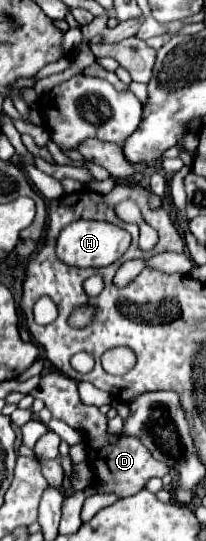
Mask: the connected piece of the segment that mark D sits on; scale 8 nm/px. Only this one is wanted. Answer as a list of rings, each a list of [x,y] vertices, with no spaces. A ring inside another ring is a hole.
[[[48,371],[42,375],[38,387],[32,391],[32,397],[34,399],[42,399],[46,403],[46,407],[50,409],[52,417],[64,421],[66,425],[70,425],[72,429],[84,433],[88,437],[86,441],[86,447],[88,447],[88,459],[90,459],[90,465],[94,469],[94,479],[100,483],[100,493],[116,493],[120,497],[128,497],[128,495],[134,495],[138,493],[144,483],[150,479],[150,477],[164,477],[170,469],[168,465],[156,461],[148,449],[144,449],[144,445],[140,445],[140,439],[136,437],[124,437],[124,435],[110,435],[106,431],[106,415],[102,415],[98,411],[98,407],[92,407],[92,405],[84,405],[78,397],[78,381],[72,381],[68,375],[60,373],[60,371]]]

